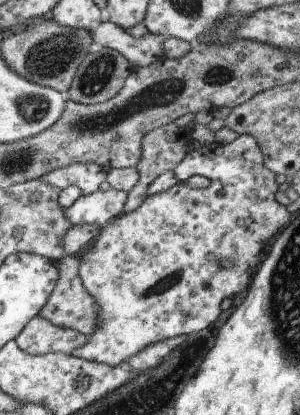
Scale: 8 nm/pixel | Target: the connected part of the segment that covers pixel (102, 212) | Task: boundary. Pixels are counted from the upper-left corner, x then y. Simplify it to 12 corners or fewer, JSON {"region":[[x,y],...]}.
{"region":[[126,191],[81,194],[65,220],[74,227],[104,228],[121,214]]}

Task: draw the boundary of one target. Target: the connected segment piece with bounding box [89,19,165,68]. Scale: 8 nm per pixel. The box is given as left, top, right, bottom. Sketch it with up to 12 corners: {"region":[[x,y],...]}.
{"region":[[109,20],[89,32],[95,47],[116,50],[133,67],[164,57],[161,36],[134,39]]}

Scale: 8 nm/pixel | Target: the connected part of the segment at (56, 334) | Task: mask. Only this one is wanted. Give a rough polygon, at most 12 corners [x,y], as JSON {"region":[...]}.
{"region":[[36,316],[14,339],[30,355],[71,354],[87,336]]}

